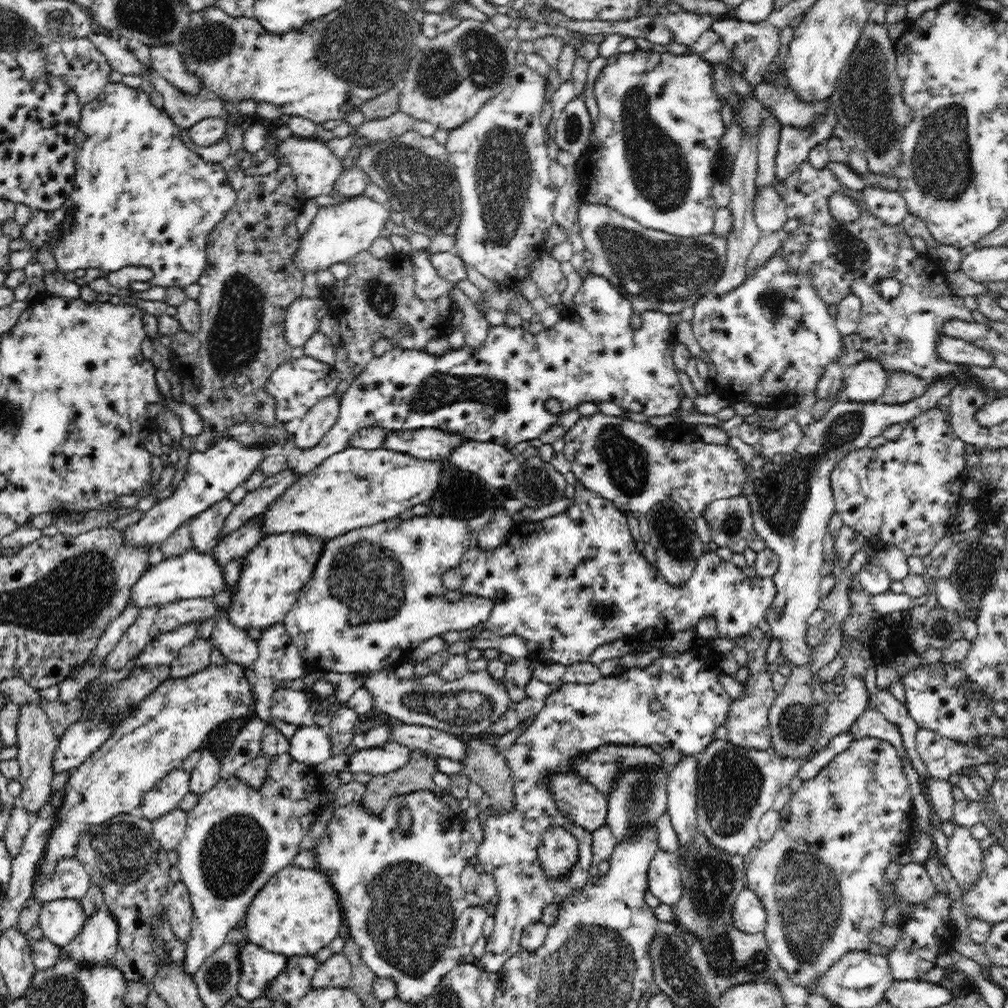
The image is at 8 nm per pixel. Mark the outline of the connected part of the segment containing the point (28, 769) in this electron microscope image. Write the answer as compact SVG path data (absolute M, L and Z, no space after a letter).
M26 702L18 706L18 720L16 720L16 760L20 765L20 776L17 781L21 786L19 803L34 816L50 796L50 782L52 782L52 758L58 746L57 734L53 731L50 717L46 711L35 702Z

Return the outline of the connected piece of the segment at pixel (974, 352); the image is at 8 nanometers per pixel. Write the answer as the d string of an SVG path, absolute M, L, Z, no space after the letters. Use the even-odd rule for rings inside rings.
M945 335L940 338L937 356L946 362L956 364L993 367L995 358L991 352L961 339L954 339Z

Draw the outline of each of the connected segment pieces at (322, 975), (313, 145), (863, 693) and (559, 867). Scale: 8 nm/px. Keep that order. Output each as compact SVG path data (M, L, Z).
M334 953L324 962L319 963L315 975L311 980L313 989L328 987L344 987L352 978L352 970L344 953Z
M291 136L286 142L280 144L280 152L288 160L287 164L292 169L294 182L307 198L326 194L328 189L335 183L335 180L344 172L343 159L338 158L328 148L328 145L319 139L297 139Z
M845 678L837 680L836 693L827 702L827 713L819 727L817 750L832 740L832 736L843 734L868 709L868 692L864 680Z
M552 827L540 837L537 858L544 876L558 879L562 874L568 874L570 866L576 862L576 856L578 841L566 829Z

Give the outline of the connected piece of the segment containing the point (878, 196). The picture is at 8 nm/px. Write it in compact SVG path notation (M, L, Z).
M868 187L861 192L862 202L866 204L868 210L886 224L898 224L909 214L906 200L898 190Z

